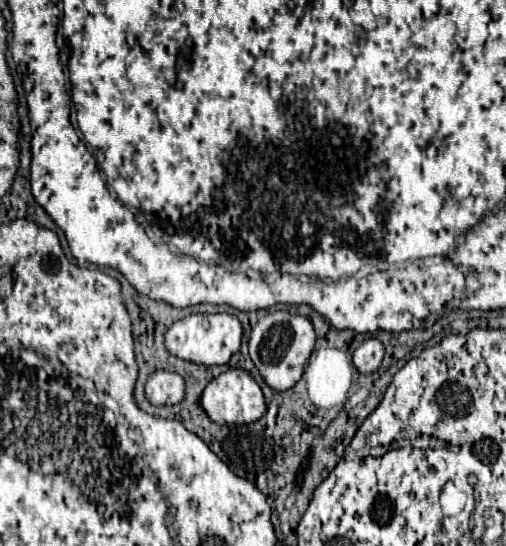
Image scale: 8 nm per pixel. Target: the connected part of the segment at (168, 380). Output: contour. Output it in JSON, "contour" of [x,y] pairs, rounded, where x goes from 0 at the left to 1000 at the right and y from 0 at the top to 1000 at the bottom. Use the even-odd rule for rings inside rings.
{"contour":[[[306,678],[287,700],[287,729],[302,744],[342,744],[362,733],[366,703],[346,681]]]}

